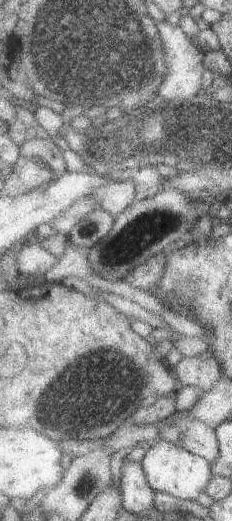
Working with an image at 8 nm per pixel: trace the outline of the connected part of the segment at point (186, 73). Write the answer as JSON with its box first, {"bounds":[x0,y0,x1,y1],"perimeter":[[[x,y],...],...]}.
{"bounds":[159,20,206,101],"perimeter":[[[165,20],[159,23],[159,28],[164,41],[168,63],[168,72],[159,95],[167,101],[175,101],[176,99],[190,100],[198,95],[200,90],[204,89],[202,78],[204,78],[204,72],[206,72],[206,64],[204,64],[205,52],[198,45],[192,43],[192,39],[188,37],[186,31],[184,32],[180,25],[172,25]]]}

